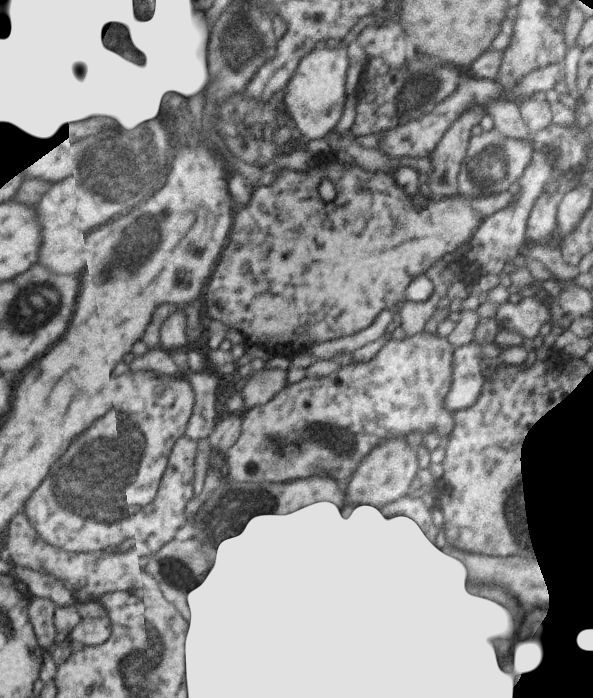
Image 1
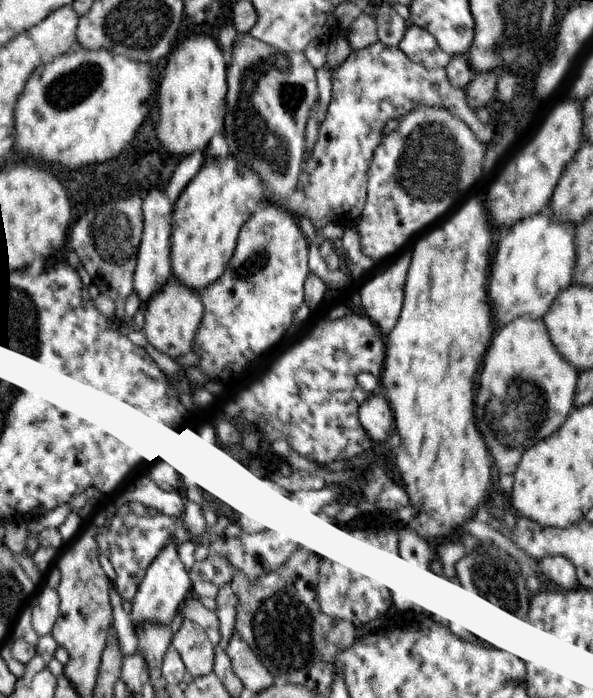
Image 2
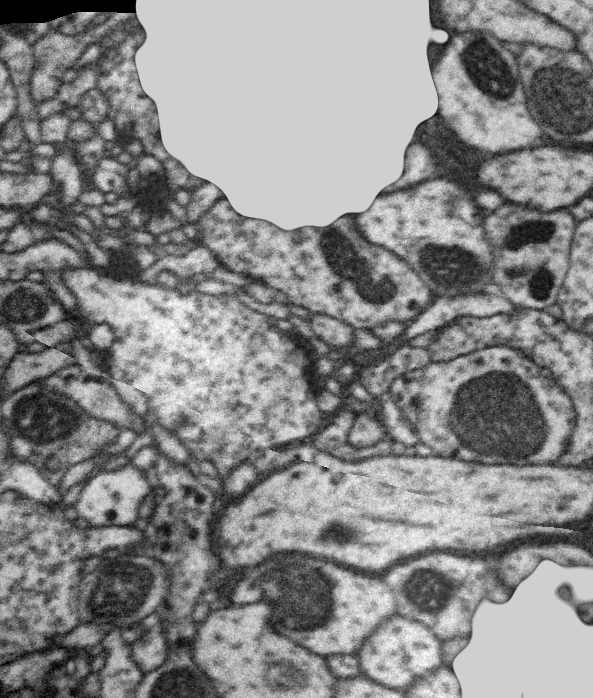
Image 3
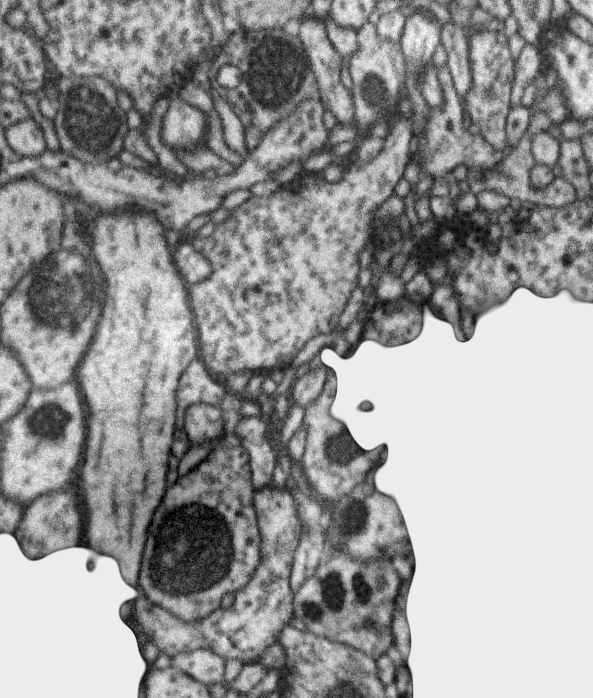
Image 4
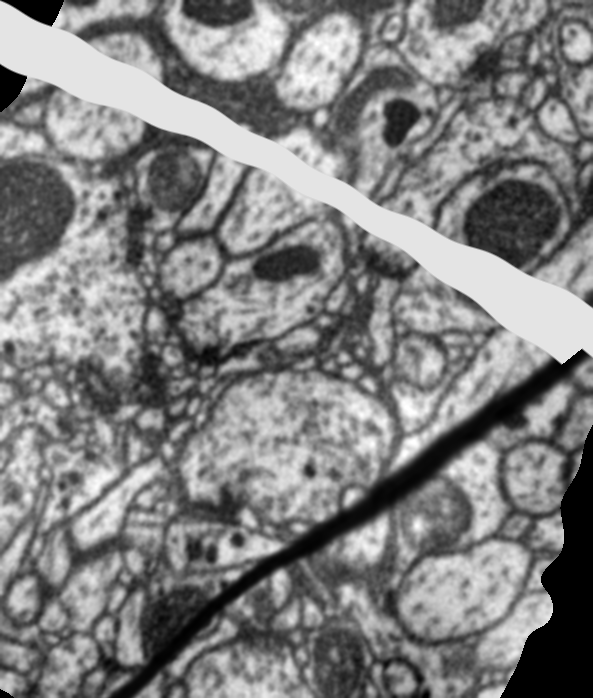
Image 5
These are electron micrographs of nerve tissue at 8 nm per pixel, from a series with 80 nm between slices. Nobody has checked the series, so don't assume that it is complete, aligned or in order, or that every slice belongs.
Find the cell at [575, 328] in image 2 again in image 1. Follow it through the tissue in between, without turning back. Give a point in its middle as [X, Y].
[10, 239]

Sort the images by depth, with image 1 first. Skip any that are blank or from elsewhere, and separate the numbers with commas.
1, 3, 4, 5, 2

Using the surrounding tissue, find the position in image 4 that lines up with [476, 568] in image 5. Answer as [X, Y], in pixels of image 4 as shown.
[8, 256]

